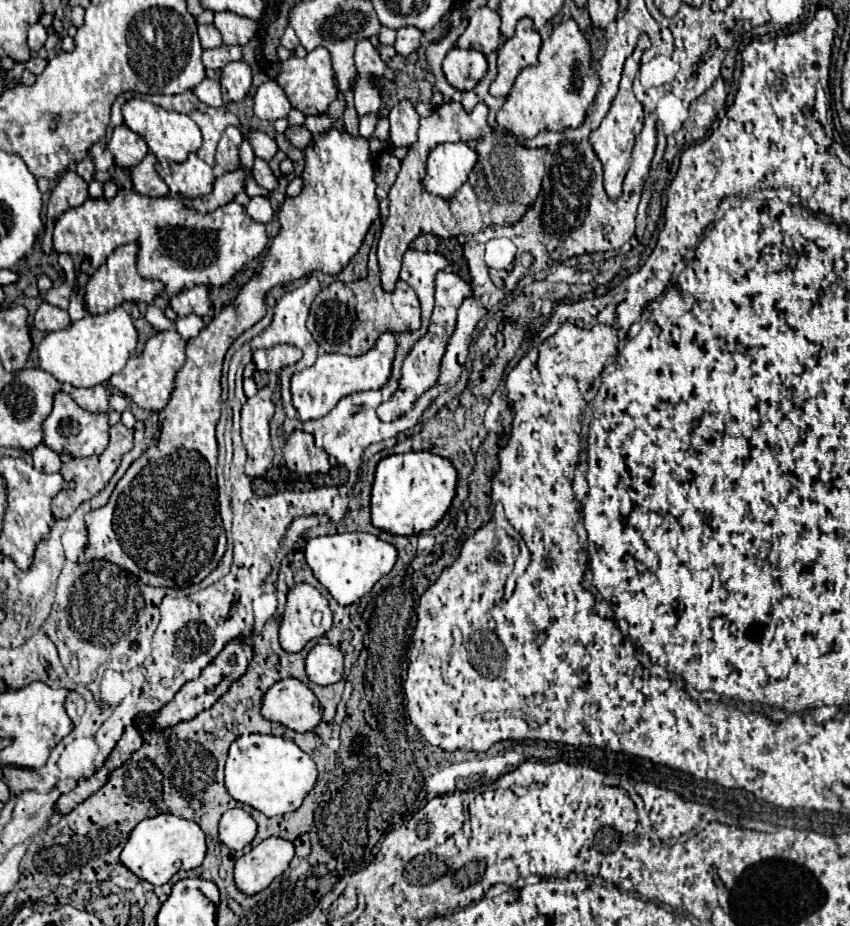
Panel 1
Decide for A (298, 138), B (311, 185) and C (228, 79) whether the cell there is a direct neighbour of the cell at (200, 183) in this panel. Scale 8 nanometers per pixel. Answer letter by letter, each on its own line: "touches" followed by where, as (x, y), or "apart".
A: apart
B: apart
C: apart

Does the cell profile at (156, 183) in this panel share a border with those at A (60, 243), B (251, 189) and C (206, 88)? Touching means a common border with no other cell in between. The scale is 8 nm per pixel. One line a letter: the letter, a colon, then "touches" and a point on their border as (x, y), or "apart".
A: touches (148, 196)
B: apart
C: apart

